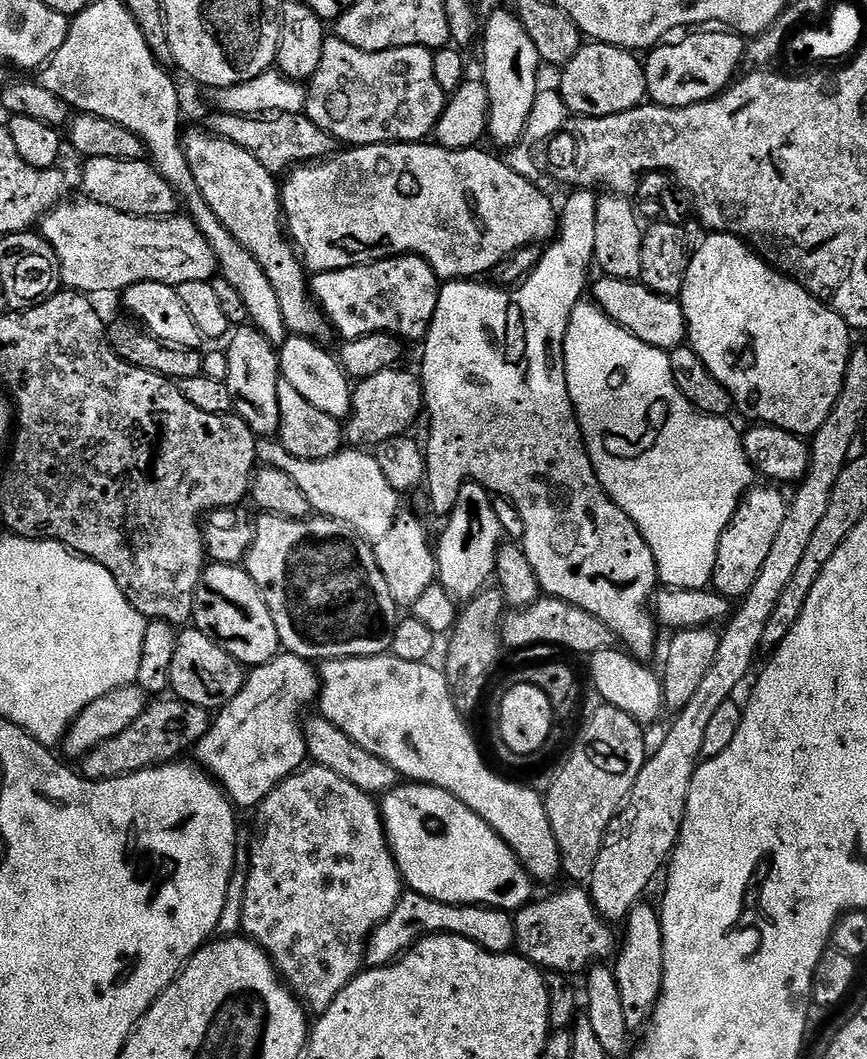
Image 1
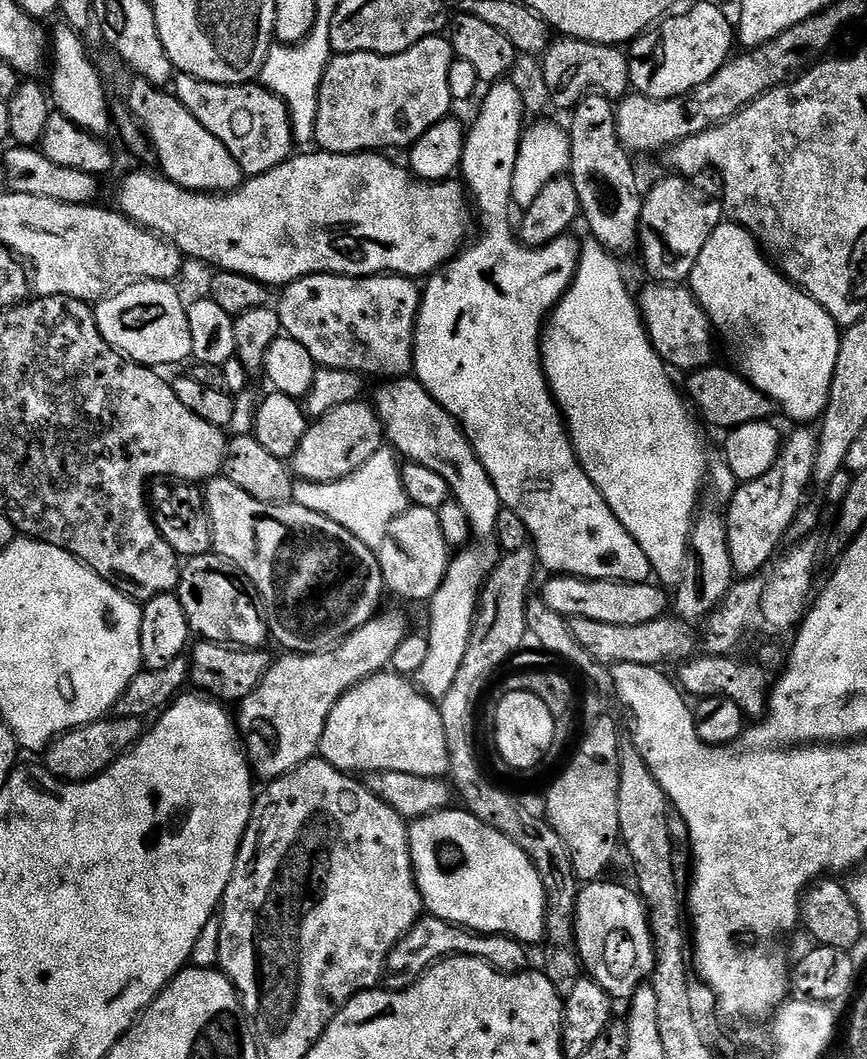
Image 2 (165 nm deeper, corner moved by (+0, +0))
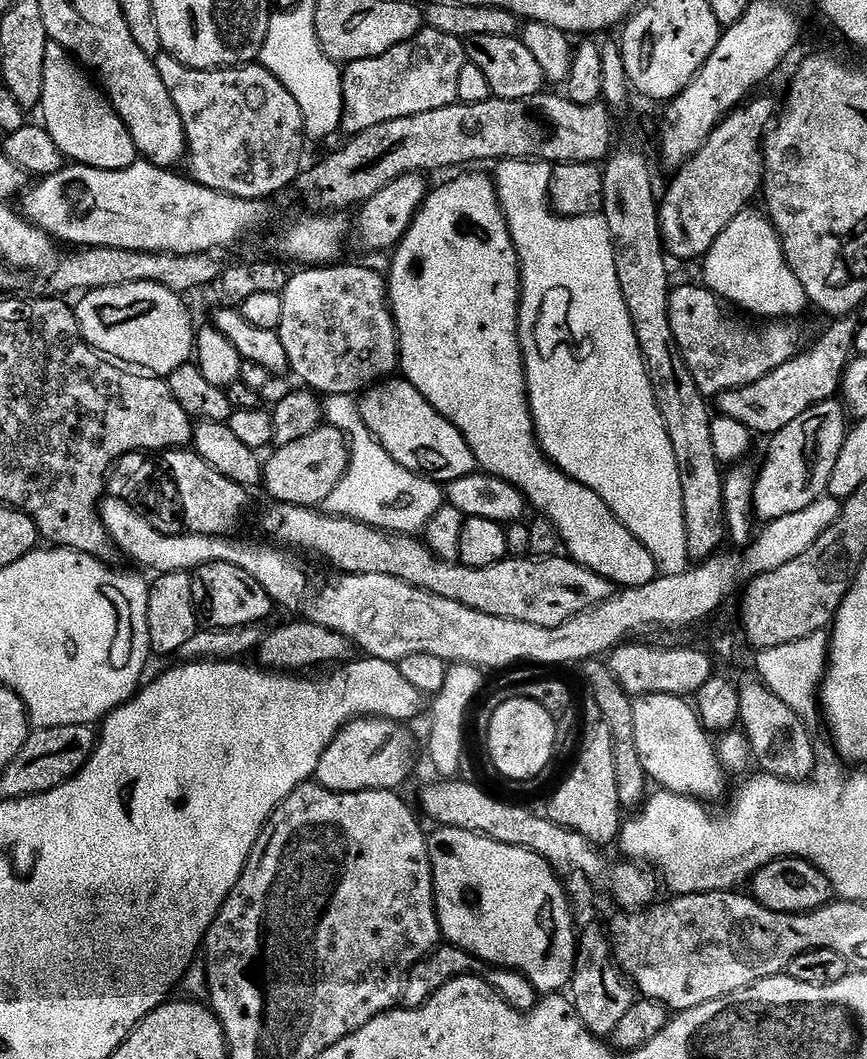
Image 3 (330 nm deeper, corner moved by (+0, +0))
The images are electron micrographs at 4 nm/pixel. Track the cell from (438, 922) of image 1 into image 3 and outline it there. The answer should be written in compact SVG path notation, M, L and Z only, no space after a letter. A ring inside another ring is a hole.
M444 942L437 946L425 960L419 960L418 963L408 971L408 977L404 979L403 1007L422 1007L434 993L442 990L442 986L446 986L446 982L450 982L459 976L476 976L482 982L489 984L493 992L495 992L500 999L506 1001L511 1008L519 1012L530 1011L538 1002L536 987L521 975L520 972L511 968L495 967L484 960L478 959L476 956L472 956L466 950L457 948L455 944Z

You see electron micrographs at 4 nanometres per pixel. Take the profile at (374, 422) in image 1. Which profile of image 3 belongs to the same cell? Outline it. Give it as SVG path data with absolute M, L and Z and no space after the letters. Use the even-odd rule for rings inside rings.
M321 426L306 434L306 438L298 438L298 442L276 448L273 453L264 464L262 488L272 495L275 503L316 508L330 498L328 488L334 490L348 469L350 445L344 433L337 428Z

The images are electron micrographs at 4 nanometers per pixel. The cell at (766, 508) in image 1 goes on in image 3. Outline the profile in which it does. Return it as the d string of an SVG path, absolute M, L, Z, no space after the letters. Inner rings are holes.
M833 398L818 406L810 406L806 414L794 418L790 426L782 426L775 436L767 441L768 453L764 456L764 465L758 468L756 489L752 492L752 507L761 521L777 520L786 514L795 514L798 510L810 506L810 502L825 495L830 482L830 473L834 471L834 462L838 462L838 454L842 454L844 439L848 436L850 416L845 405Z

